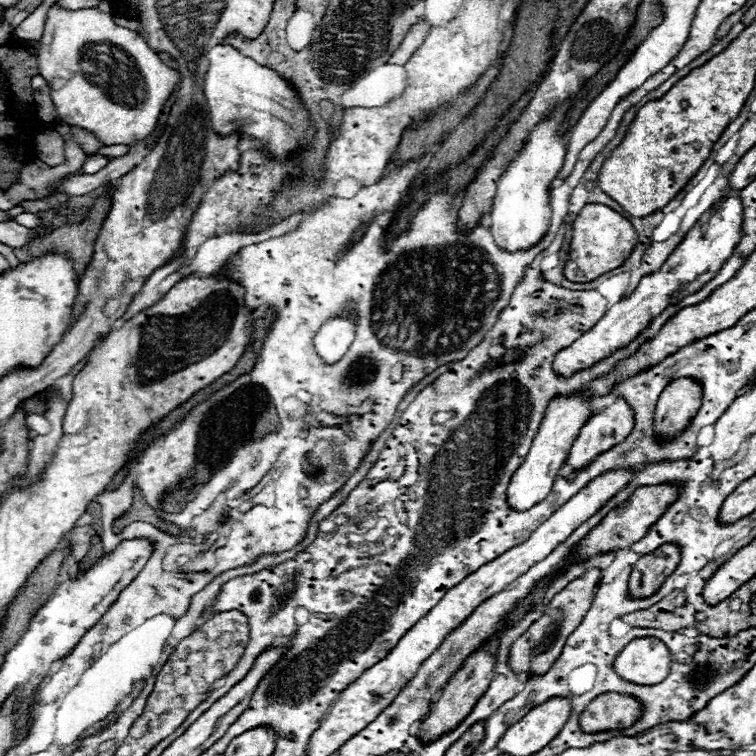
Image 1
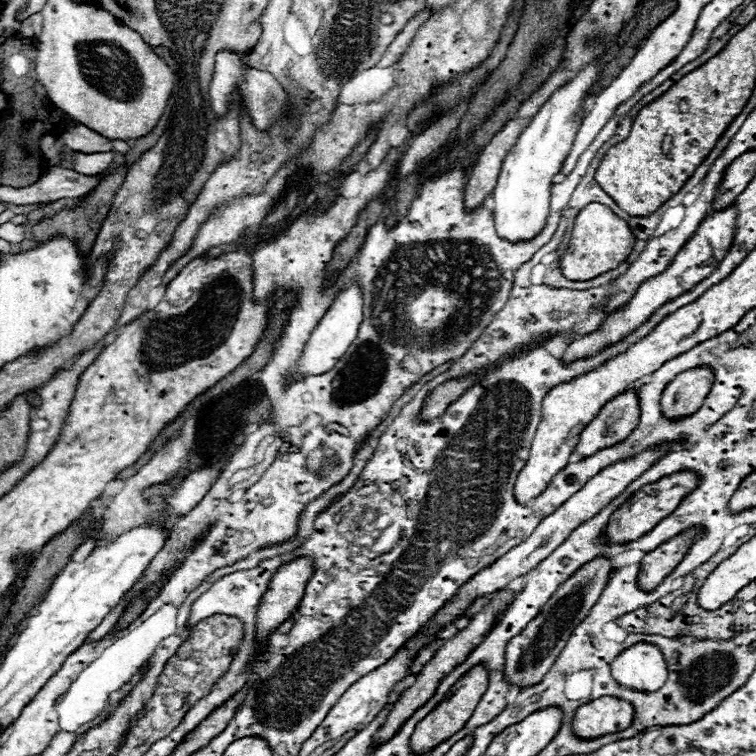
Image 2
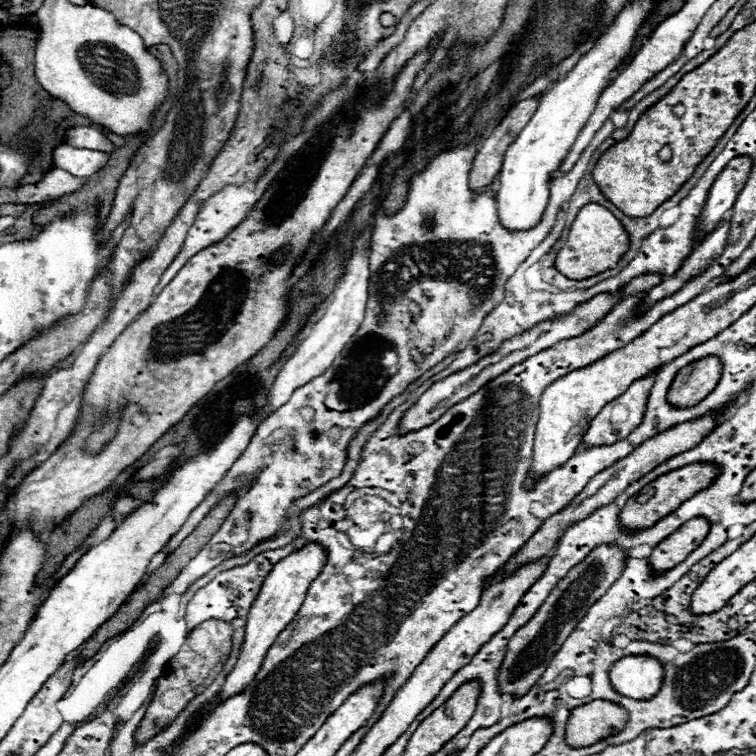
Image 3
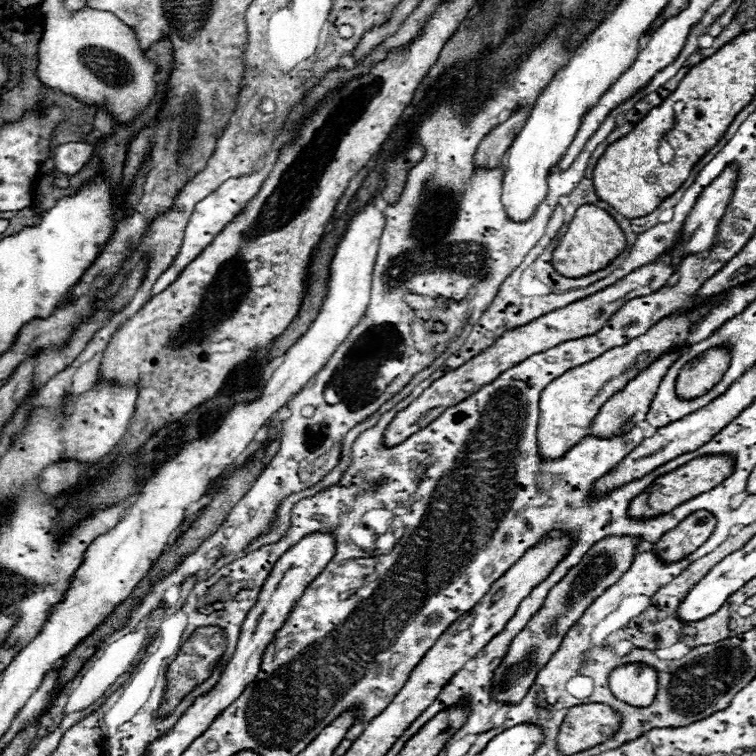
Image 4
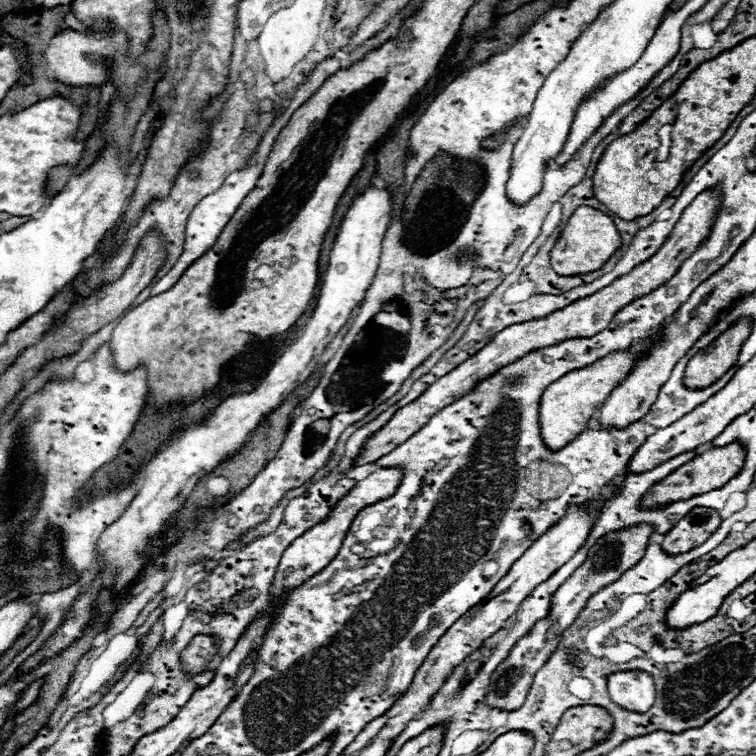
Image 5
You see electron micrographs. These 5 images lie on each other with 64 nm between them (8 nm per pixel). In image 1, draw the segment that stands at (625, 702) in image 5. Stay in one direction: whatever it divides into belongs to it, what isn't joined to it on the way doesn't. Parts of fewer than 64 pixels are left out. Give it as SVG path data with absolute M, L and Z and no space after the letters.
M634 638L614 660L616 674L632 684L654 686L668 676L670 652L656 638Z

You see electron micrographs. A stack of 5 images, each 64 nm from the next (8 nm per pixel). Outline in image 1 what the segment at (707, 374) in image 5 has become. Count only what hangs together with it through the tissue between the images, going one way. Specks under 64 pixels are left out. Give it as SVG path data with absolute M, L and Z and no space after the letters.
M694 378L672 380L658 398L654 424L662 436L676 436L702 406L702 384Z

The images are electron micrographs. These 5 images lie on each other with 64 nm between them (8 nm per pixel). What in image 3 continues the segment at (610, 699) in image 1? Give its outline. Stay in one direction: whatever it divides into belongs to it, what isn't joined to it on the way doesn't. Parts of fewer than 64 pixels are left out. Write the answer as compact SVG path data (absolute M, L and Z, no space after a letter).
M594 700L570 712L564 742L574 748L596 744L626 726L626 710L606 700Z

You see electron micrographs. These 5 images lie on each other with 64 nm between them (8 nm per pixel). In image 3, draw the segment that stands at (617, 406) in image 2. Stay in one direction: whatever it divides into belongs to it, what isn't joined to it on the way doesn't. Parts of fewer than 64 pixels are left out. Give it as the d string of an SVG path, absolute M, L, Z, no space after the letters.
M654 368L648 376L634 380L626 392L622 392L618 398L614 398L600 410L600 414L590 422L584 434L584 448L598 444L614 444L642 424L646 402L658 370L660 368Z

